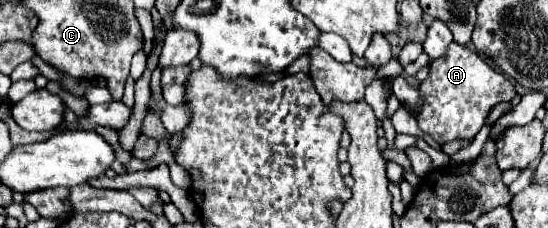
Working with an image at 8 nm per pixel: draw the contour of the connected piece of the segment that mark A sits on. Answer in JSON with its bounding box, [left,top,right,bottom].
[417,43,517,145]

